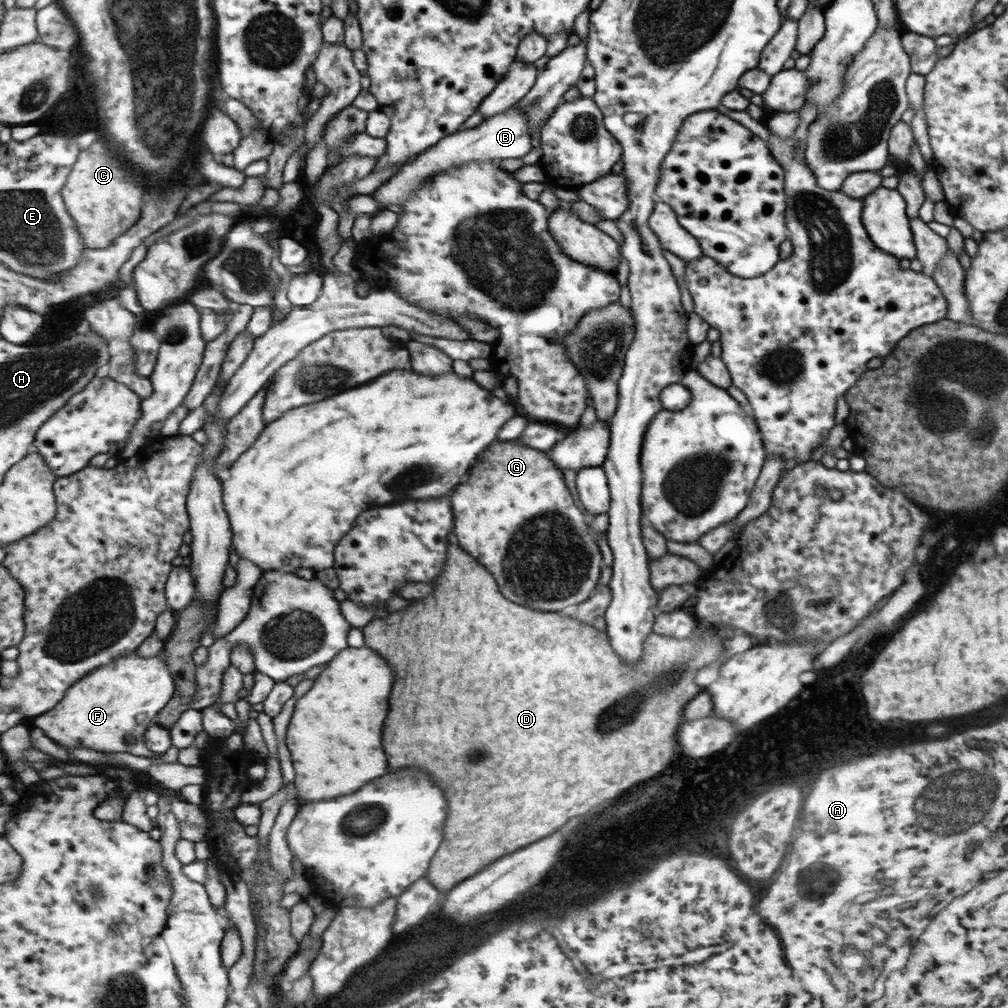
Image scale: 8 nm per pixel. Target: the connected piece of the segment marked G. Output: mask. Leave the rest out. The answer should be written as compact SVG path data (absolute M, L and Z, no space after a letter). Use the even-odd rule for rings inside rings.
M499 442L481 456L469 480L455 490L452 508L454 514L457 512L455 534L459 544L497 576L501 592L505 592L509 600L529 608L557 612L583 603L591 594L599 576L601 556L581 510L573 504L573 498L565 488L560 466L547 456L547 452L517 442Z

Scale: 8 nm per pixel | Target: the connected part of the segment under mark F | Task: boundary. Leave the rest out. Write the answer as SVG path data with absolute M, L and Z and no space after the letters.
M137 651L132 654L113 659L112 663L96 668L79 682L75 683L65 698L55 707L53 712L46 712L34 720L36 730L45 730L55 742L73 748L73 746L87 746L99 752L131 752L135 756L159 759L163 754L154 753L146 744L144 736L148 728L157 722L158 715L171 702L176 694L176 680L169 670L165 656L141 656Z

